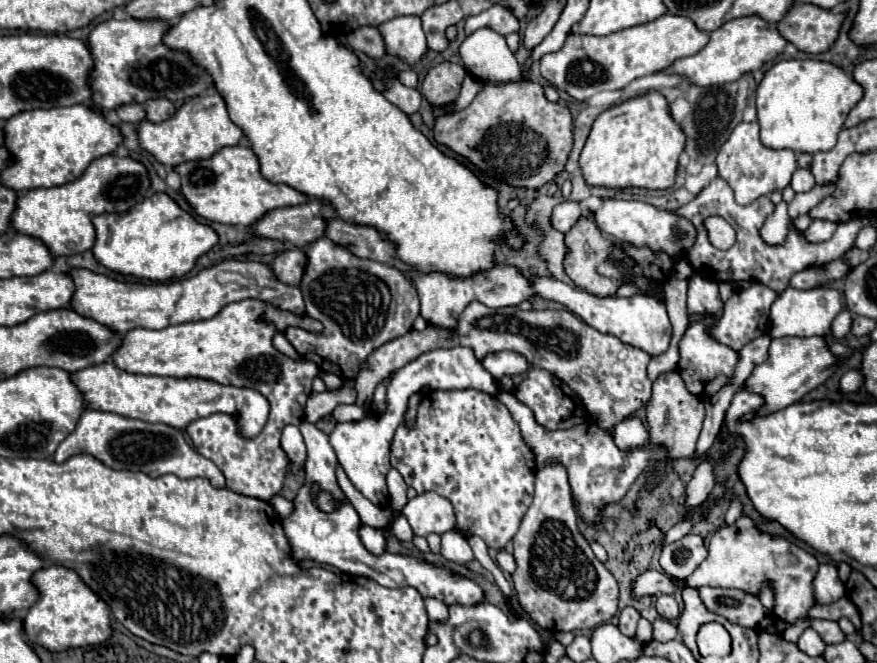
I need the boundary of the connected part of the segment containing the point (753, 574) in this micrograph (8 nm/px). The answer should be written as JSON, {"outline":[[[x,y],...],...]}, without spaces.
{"outline":[[[742,515],[734,525],[724,525],[710,537],[708,557],[698,565],[698,571],[694,571],[690,579],[670,581],[664,573],[648,569],[632,581],[632,597],[640,599],[646,595],[674,593],[674,589],[682,589],[686,585],[696,589],[704,585],[734,587],[758,595],[760,585],[764,583],[764,579],[768,579],[774,585],[774,597],[776,597],[774,615],[786,623],[792,623],[800,617],[806,617],[806,611],[810,611],[810,607],[816,605],[812,589],[816,569],[818,561],[812,553],[808,553],[806,549],[798,547],[796,543],[784,537],[772,537],[770,533],[760,533],[754,519],[750,515]]]}

